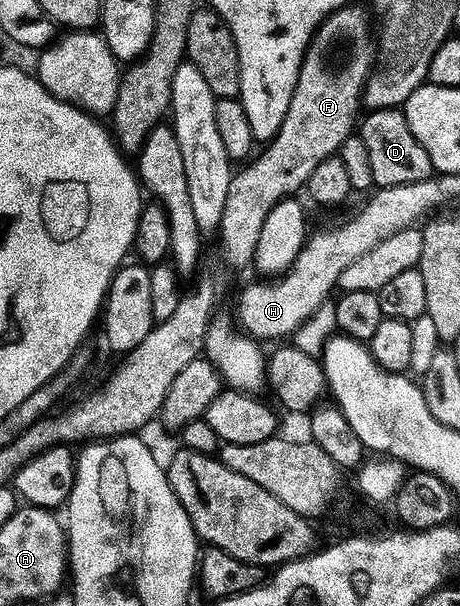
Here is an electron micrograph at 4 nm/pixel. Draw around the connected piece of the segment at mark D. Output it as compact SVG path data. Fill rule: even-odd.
M383 108L370 110L365 119L359 123L361 140L367 144L371 156L371 170L375 173L374 188L415 185L417 182L427 182L434 178L433 162L427 157L427 149L419 145L419 137L411 133L411 125L407 125L404 110L398 108Z

